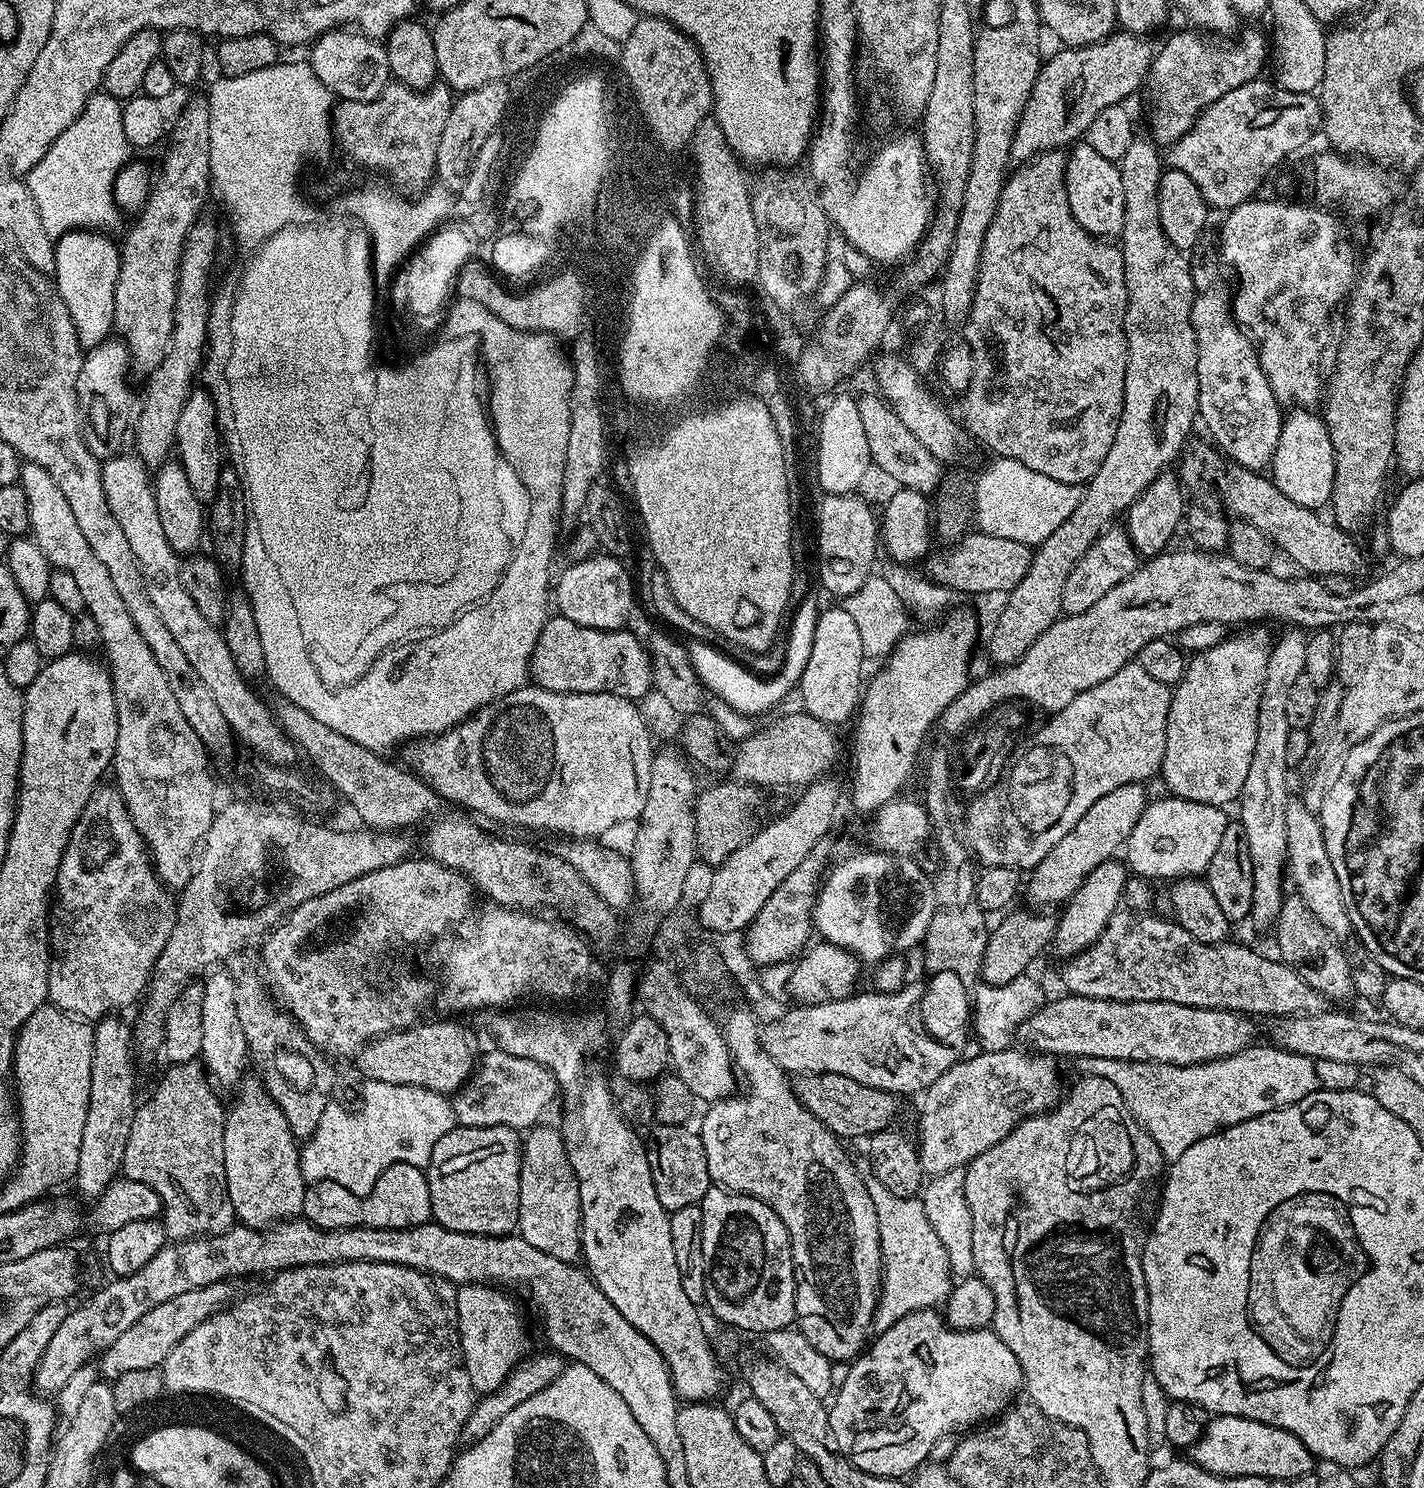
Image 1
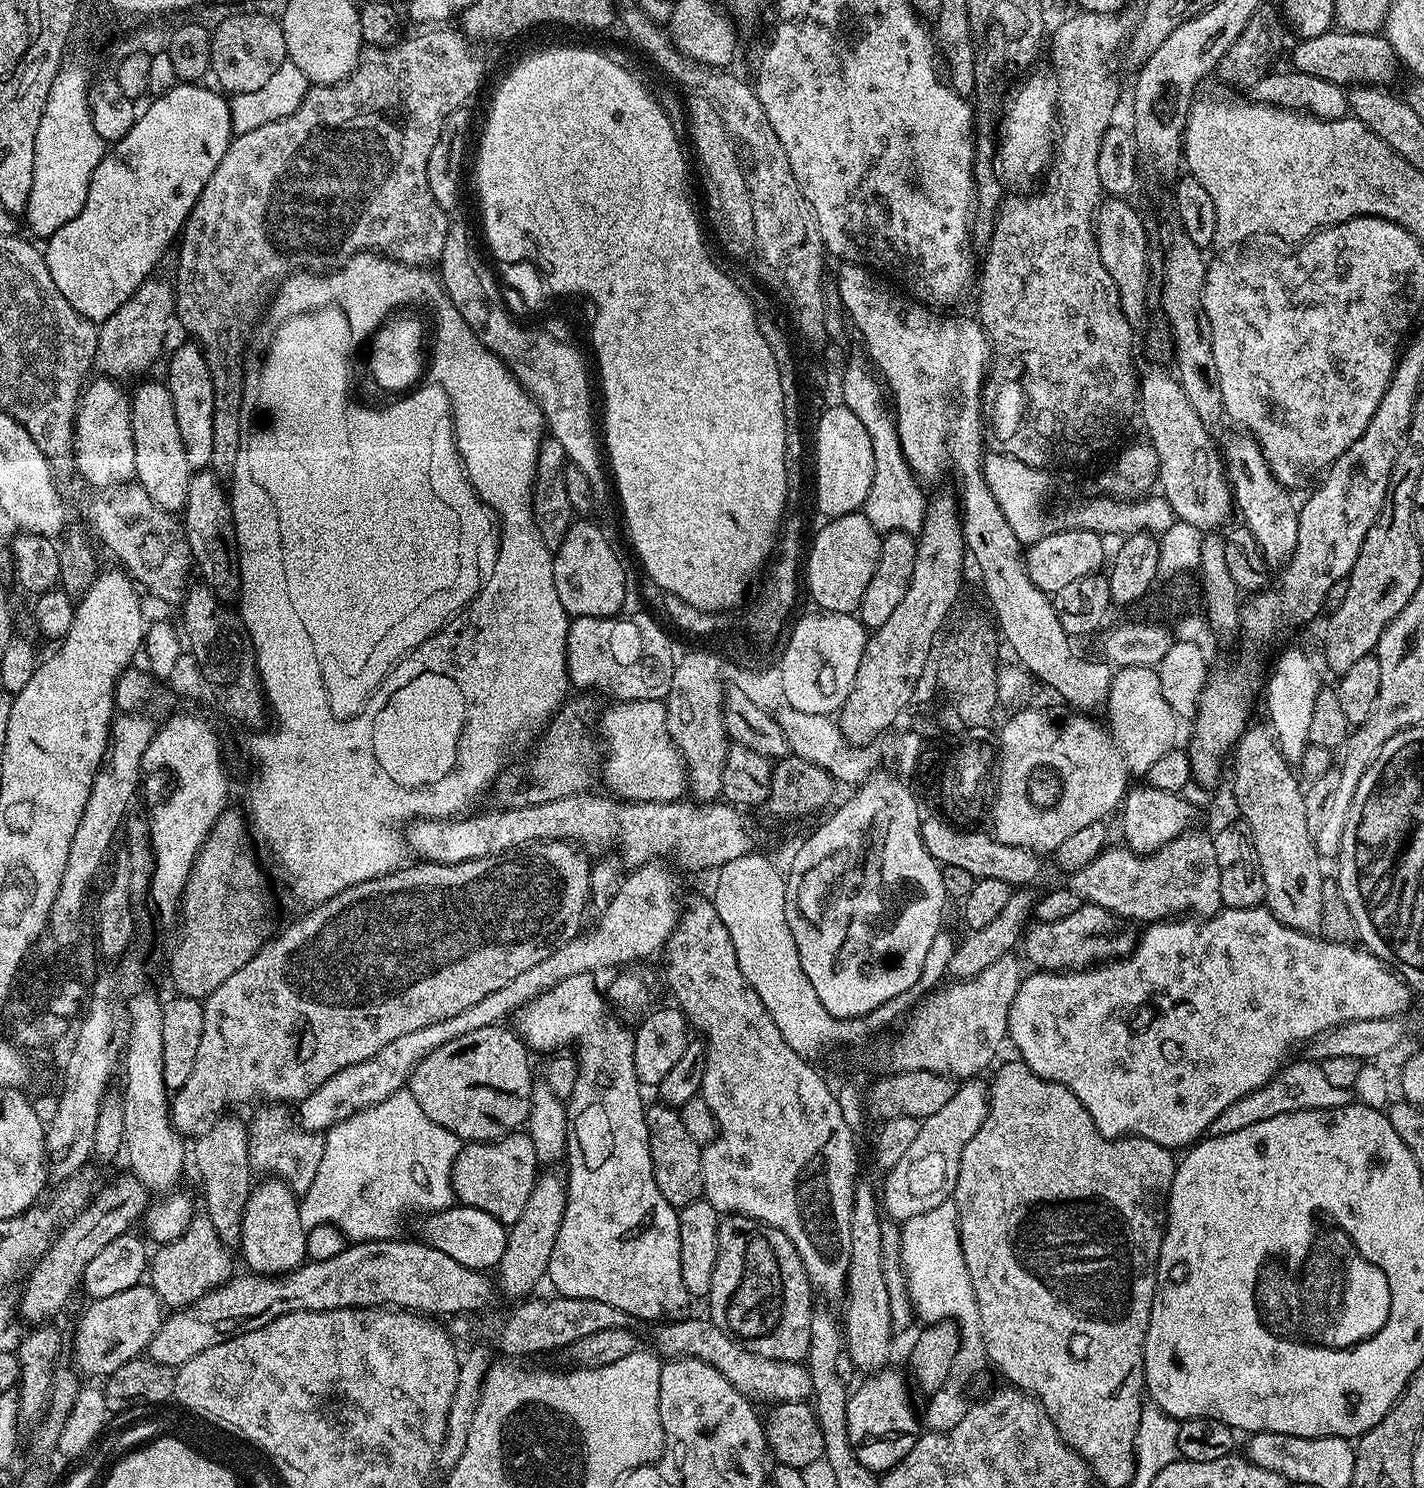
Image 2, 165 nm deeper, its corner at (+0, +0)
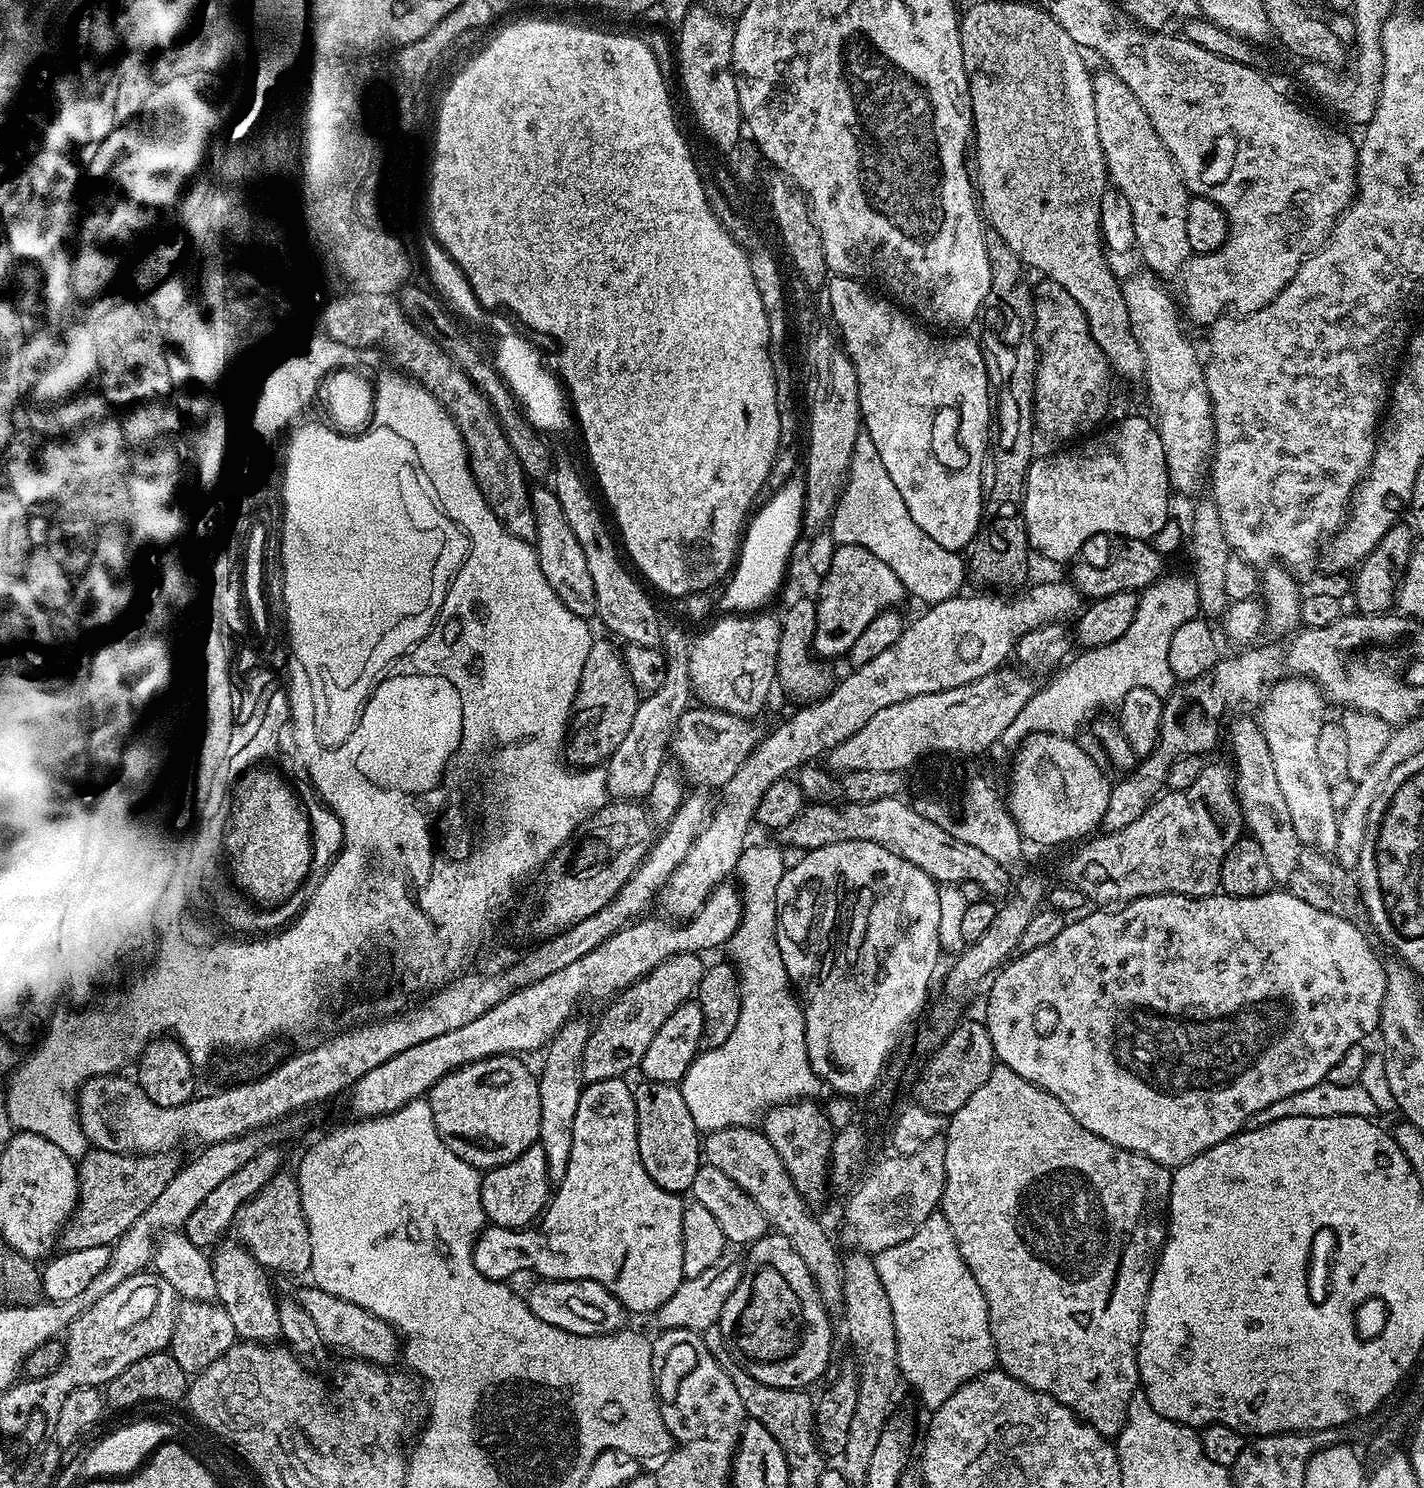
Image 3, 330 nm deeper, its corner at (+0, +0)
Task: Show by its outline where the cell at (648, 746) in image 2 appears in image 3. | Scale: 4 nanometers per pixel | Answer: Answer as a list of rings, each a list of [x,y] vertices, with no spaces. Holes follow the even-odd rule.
[[[689,706],[673,732],[670,752],[689,785],[701,784],[704,788],[720,790],[730,778],[734,778],[738,766],[746,762],[761,737],[762,730],[751,719],[707,706]]]

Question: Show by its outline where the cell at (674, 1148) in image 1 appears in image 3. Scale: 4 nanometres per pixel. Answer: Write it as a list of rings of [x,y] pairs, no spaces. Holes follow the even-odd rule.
[[[641,1079],[640,1085],[635,1085],[632,1097],[636,1111],[636,1129],[638,1130],[638,1154],[642,1166],[646,1166],[646,1174],[654,1178],[658,1186],[667,1192],[684,1194],[689,1191],[694,1182],[694,1174],[698,1174],[702,1163],[702,1133],[696,1127],[694,1118],[690,1118],[690,1109],[686,1106],[686,1098],[682,1098],[676,1084],[654,1082]]]

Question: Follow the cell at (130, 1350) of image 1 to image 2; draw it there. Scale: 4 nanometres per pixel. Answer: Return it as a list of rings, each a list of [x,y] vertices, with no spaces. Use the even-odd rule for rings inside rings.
[[[419,1239],[400,1240],[362,1240],[345,1246],[334,1258],[325,1260],[308,1260],[283,1276],[236,1276],[233,1280],[225,1279],[219,1286],[200,1296],[187,1308],[173,1311],[172,1316],[165,1315],[160,1321],[160,1328],[146,1349],[147,1359],[162,1362],[166,1366],[177,1369],[180,1365],[190,1362],[194,1354],[202,1354],[202,1350],[210,1350],[223,1340],[246,1334],[250,1330],[258,1330],[279,1316],[291,1312],[329,1312],[339,1308],[383,1308],[395,1306],[417,1314],[427,1314],[432,1318],[452,1318],[457,1314],[476,1314],[492,1300],[493,1281],[487,1280],[483,1271],[475,1268],[464,1268],[454,1258],[442,1254],[442,1250],[430,1247]]]

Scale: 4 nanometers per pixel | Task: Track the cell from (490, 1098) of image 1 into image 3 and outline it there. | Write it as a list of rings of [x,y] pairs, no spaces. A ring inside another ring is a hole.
[[[694,952],[678,954],[666,958],[650,974],[635,981],[619,994],[611,997],[608,1009],[594,1024],[590,1038],[586,1042],[586,1050],[580,1063],[580,1078],[585,1085],[603,1080],[614,1080],[627,1077],[628,1071],[639,1069],[646,1049],[654,1034],[658,1034],[662,1022],[678,1010],[678,1006],[689,1003],[696,995],[696,988],[702,982],[705,961]]]

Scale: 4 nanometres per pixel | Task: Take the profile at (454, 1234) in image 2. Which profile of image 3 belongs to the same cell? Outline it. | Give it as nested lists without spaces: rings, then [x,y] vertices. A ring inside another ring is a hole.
[[[624,1078],[614,1080],[603,1080],[587,1085],[580,1093],[578,1102],[578,1114],[574,1114],[574,1136],[571,1143],[570,1162],[566,1169],[566,1176],[562,1178],[555,1187],[554,1195],[549,1199],[547,1208],[542,1213],[542,1219],[535,1226],[527,1230],[513,1230],[510,1228],[497,1228],[495,1226],[485,1227],[476,1239],[476,1245],[472,1251],[472,1265],[478,1266],[478,1274],[482,1274],[487,1280],[507,1281],[507,1276],[512,1276],[515,1272],[533,1272],[533,1277],[541,1280],[593,1280],[602,1282],[618,1302],[629,1313],[648,1312],[655,1314],[658,1306],[666,1302],[678,1290],[678,1286],[684,1281],[682,1274],[682,1214],[684,1213],[685,1201],[675,1192],[662,1190],[646,1174],[646,1166],[642,1166],[640,1155],[638,1154],[638,1130],[636,1129],[636,1111],[634,1110],[634,1098],[632,1097],[633,1089],[628,1088],[629,1081]]]

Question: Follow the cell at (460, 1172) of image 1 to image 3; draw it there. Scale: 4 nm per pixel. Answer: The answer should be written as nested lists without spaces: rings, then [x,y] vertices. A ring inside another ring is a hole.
[[[538,1143],[528,1147],[518,1158],[497,1168],[489,1168],[480,1182],[485,1217],[497,1228],[524,1230],[535,1225],[550,1199],[550,1181],[546,1152]]]

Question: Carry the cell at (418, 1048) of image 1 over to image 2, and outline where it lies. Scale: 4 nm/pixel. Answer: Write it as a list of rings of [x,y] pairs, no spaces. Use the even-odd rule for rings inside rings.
[[[503,1023],[482,1026],[482,1030],[470,1030],[470,1034],[462,1034],[460,1038],[454,1038],[450,1042],[446,1042],[446,1046],[438,1046],[438,1050],[426,1054],[426,1058],[419,1060],[419,1062],[416,1063],[416,1069],[408,1076],[406,1085],[407,1091],[412,1092],[414,1098],[418,1102],[418,1106],[422,1106],[422,1110],[426,1110],[426,1118],[438,1122],[438,1126],[450,1130],[462,1142],[501,1140],[504,1136],[517,1131],[517,1129],[527,1121],[528,1115],[530,1114],[532,1085],[534,1083],[534,1077],[532,1077],[532,1064],[528,1061],[530,1049],[511,1027],[508,1027],[509,1029],[504,1027],[508,1026],[505,1026]]]

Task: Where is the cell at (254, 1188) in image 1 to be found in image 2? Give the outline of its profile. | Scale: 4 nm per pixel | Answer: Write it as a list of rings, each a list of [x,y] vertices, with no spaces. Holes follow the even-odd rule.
[[[264,1178],[255,1185],[248,1201],[246,1210],[242,1214],[242,1234],[238,1245],[239,1251],[244,1251],[244,1260],[249,1264],[251,1271],[258,1276],[283,1276],[285,1272],[293,1272],[294,1269],[305,1263],[308,1251],[306,1242],[308,1233],[300,1220],[300,1200],[297,1193],[293,1192],[283,1180]]]

